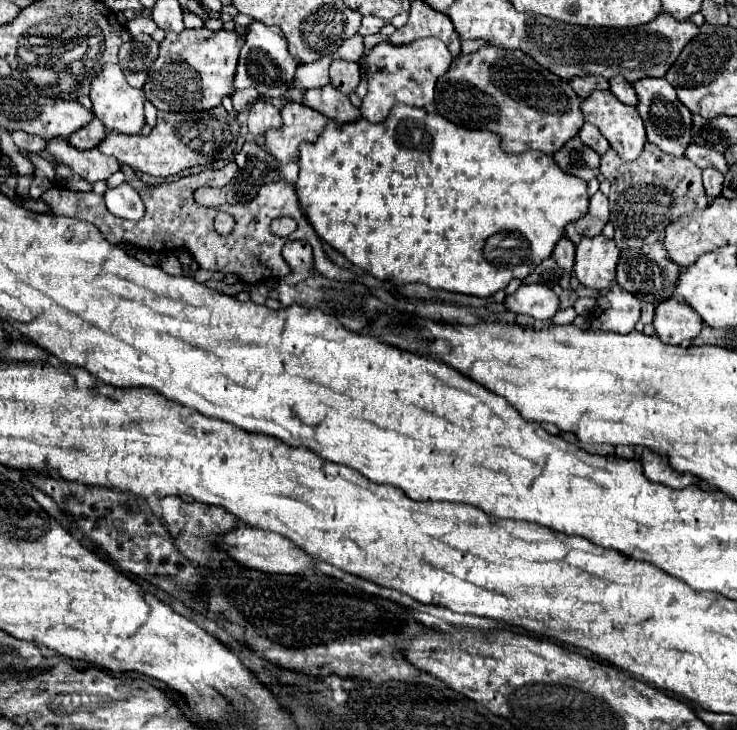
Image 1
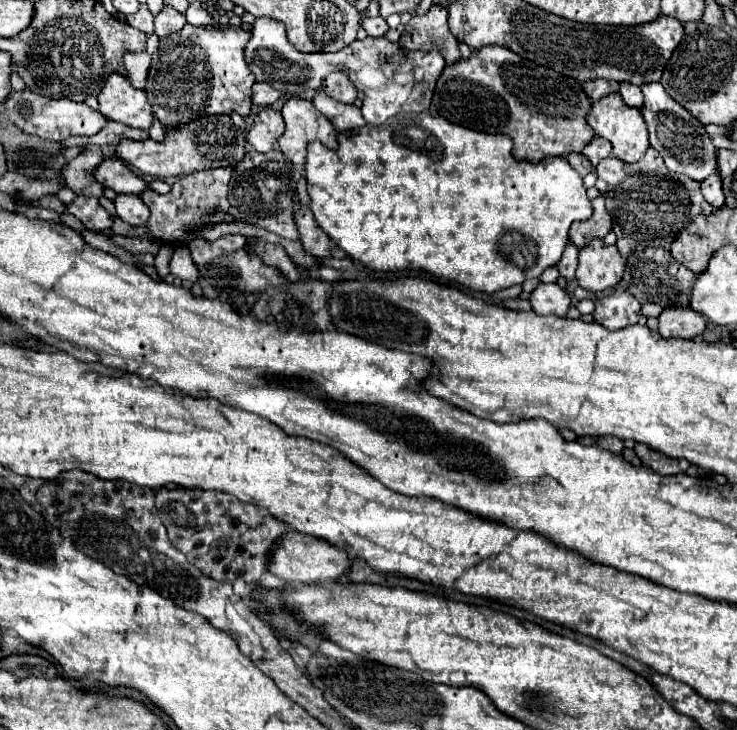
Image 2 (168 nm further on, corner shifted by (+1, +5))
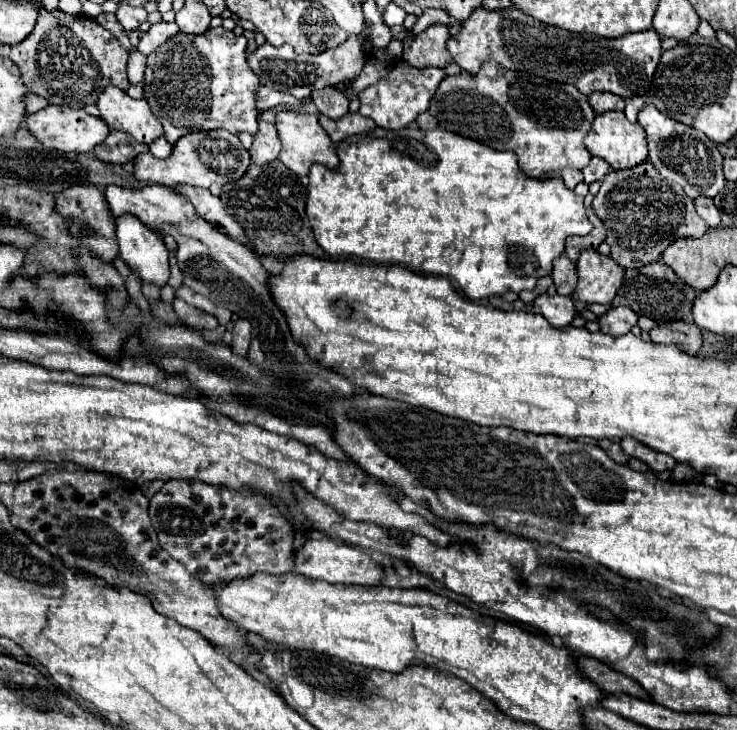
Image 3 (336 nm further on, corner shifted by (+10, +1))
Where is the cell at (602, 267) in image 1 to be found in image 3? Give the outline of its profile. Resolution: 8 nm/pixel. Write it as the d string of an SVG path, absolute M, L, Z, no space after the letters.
M585 250L577 262L579 282L575 296L585 304L611 304L625 270L613 262L611 256L603 256L593 250Z

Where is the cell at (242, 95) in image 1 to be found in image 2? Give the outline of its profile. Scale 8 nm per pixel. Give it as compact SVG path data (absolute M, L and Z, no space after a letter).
M256 82L256 84L252 86L250 98L252 98L252 104L254 104L254 106L270 106L270 104L274 104L278 98L282 98L282 92L274 90L272 86L258 84L258 82Z

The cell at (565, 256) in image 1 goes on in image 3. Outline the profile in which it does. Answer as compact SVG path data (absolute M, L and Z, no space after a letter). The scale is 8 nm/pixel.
M563 254L561 258L557 258L557 262L553 262L551 278L555 282L557 294L573 294L573 290L577 286L577 270L575 270L575 264Z

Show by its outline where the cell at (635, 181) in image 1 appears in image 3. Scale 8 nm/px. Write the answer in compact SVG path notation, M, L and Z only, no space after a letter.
M647 160L633 170L611 170L601 180L593 212L607 228L611 258L623 268L637 268L661 260L663 250L679 238L701 238L709 228L697 214L693 200L681 186L669 184Z

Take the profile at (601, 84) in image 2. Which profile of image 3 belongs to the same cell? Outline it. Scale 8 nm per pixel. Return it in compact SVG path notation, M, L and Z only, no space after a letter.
M591 94L589 102L591 102L591 106L593 106L593 110L597 114L603 114L603 112L609 112L609 110L623 110L625 108L623 98L617 98L613 94Z

